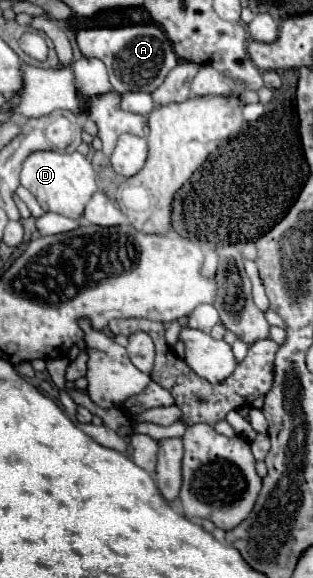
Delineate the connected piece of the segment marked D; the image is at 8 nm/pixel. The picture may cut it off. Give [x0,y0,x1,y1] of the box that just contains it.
[21,150,97,218]

